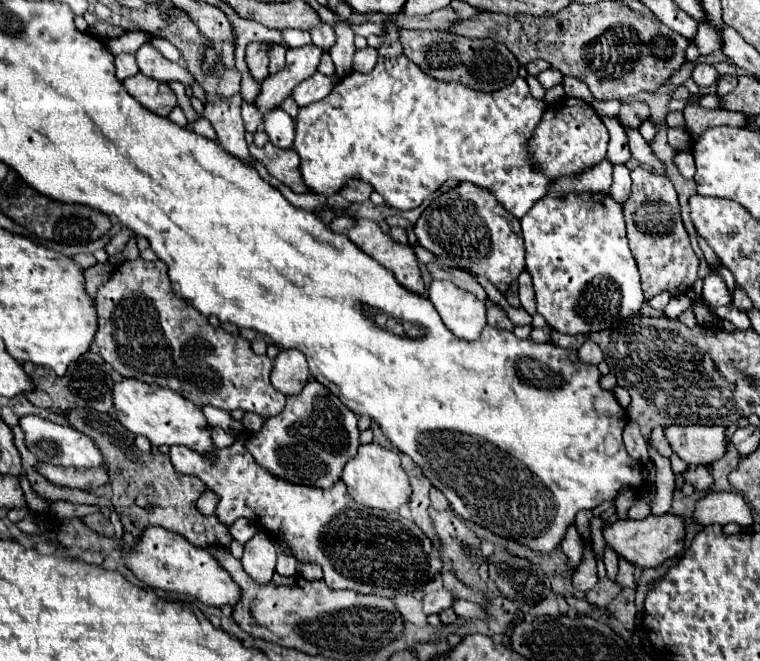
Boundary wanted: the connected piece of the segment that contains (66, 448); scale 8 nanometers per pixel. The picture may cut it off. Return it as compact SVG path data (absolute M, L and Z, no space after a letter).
M24 416L20 420L20 426L26 436L26 446L38 458L38 462L48 462L48 464L58 464L58 466L74 466L74 468L104 466L104 454L100 452L100 448L96 448L96 442L92 442L90 436L84 436L82 432L78 432L70 426L60 426L50 420L44 420L40 416Z

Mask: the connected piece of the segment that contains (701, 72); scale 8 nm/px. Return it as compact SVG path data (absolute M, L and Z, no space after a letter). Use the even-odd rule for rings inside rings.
M704 62L696 64L696 68L692 72L692 80L696 84L700 84L700 86L710 86L712 82L716 82L716 70L714 70L714 66L704 64Z

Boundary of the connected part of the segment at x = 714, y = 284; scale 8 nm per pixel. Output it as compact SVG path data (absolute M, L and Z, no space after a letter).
M710 274L704 278L704 288L702 288L702 298L710 306L728 306L732 302L730 292L724 284L724 280L718 274Z

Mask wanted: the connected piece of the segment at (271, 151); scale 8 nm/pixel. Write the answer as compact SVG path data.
M270 142L266 146L252 144L250 154L254 160L258 160L268 170L270 176L278 178L282 184L290 186L294 192L308 192L308 188L300 176L300 170L298 170L300 158L292 148L288 148L288 150L276 148Z

